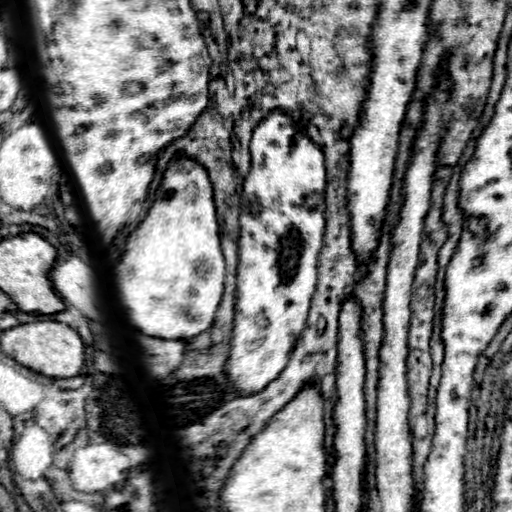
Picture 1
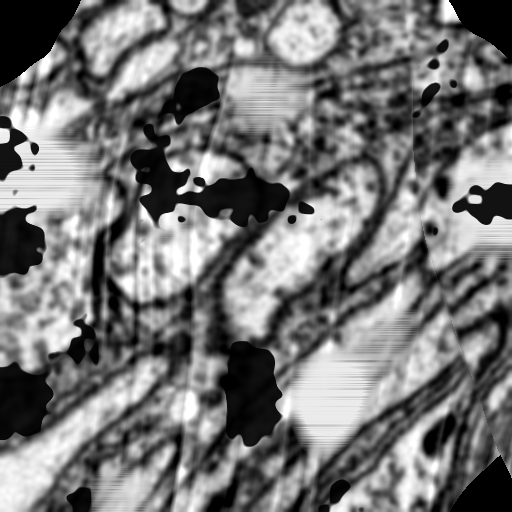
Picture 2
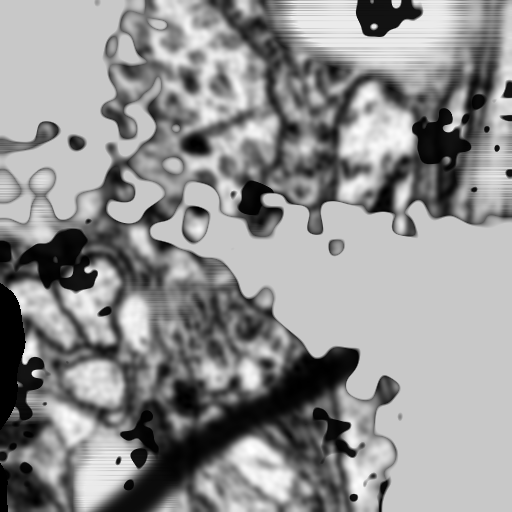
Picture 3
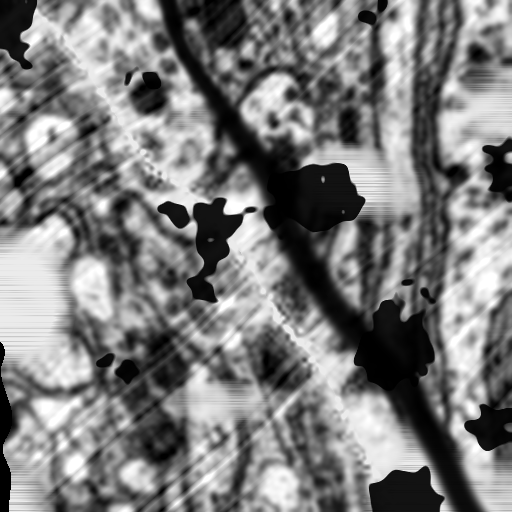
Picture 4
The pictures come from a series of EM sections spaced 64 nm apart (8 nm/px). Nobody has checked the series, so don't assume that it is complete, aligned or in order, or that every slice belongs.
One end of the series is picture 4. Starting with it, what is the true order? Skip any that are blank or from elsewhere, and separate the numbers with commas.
4, 3, 1, 2

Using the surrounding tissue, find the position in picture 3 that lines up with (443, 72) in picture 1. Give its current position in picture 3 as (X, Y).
(511, 31)

